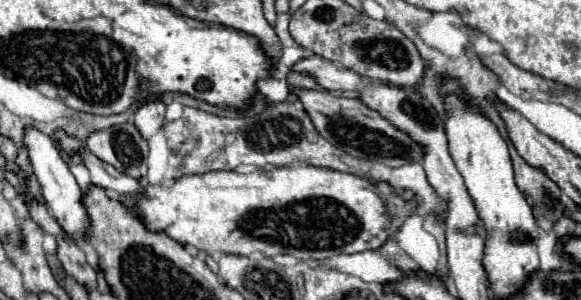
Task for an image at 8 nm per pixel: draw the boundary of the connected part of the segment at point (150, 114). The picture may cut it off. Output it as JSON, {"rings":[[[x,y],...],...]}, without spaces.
{"rings":[[[158,100],[146,102],[136,110],[134,126],[138,128],[144,140],[150,140],[164,126],[164,112],[166,112],[166,106]]]}

